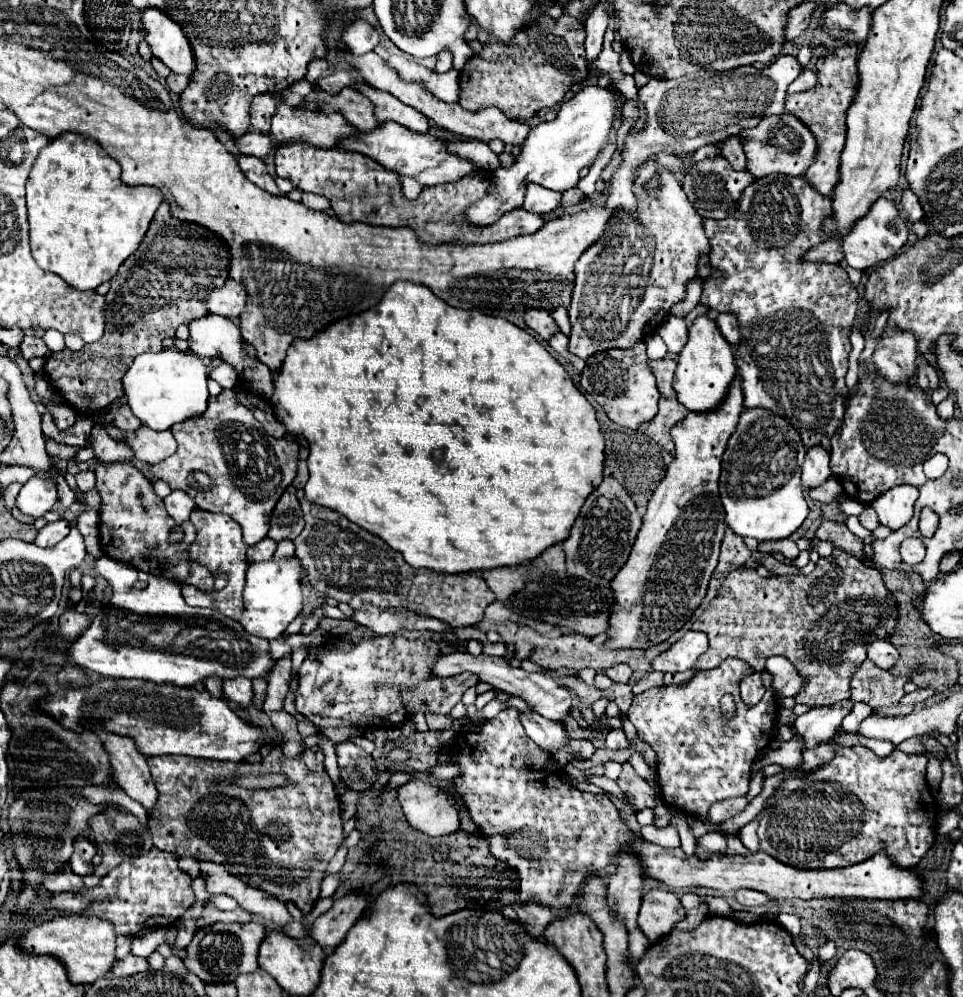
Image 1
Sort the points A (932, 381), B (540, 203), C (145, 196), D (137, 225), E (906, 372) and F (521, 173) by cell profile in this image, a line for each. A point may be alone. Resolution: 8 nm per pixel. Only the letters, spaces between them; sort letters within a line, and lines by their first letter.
A
B
C D
E
F

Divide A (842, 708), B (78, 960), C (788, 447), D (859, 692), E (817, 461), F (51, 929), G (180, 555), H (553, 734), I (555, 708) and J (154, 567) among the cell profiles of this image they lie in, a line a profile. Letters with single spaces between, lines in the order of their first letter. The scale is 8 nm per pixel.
A
B F
C
D
E
G J
H
I

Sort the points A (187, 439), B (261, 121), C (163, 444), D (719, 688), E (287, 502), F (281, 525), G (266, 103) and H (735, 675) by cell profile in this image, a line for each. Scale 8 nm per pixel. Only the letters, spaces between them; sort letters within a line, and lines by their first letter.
A
B G
C
D H
E F

